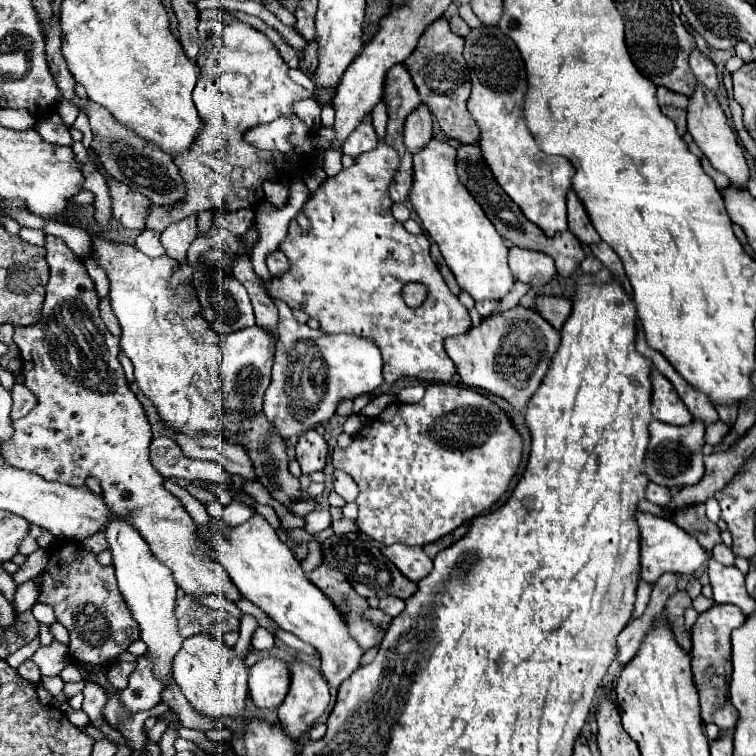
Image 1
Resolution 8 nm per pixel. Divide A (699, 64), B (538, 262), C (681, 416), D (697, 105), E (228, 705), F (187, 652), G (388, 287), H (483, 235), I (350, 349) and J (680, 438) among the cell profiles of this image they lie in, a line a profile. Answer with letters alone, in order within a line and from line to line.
A
B
C
D
E F
G
H
I
J

